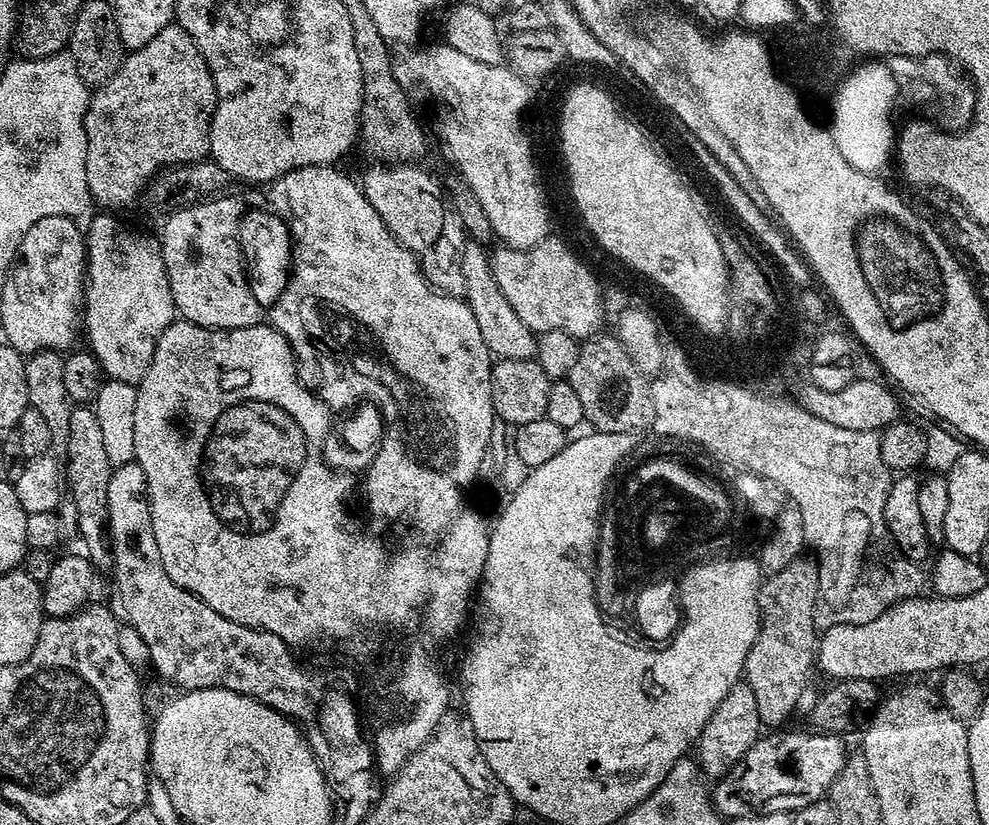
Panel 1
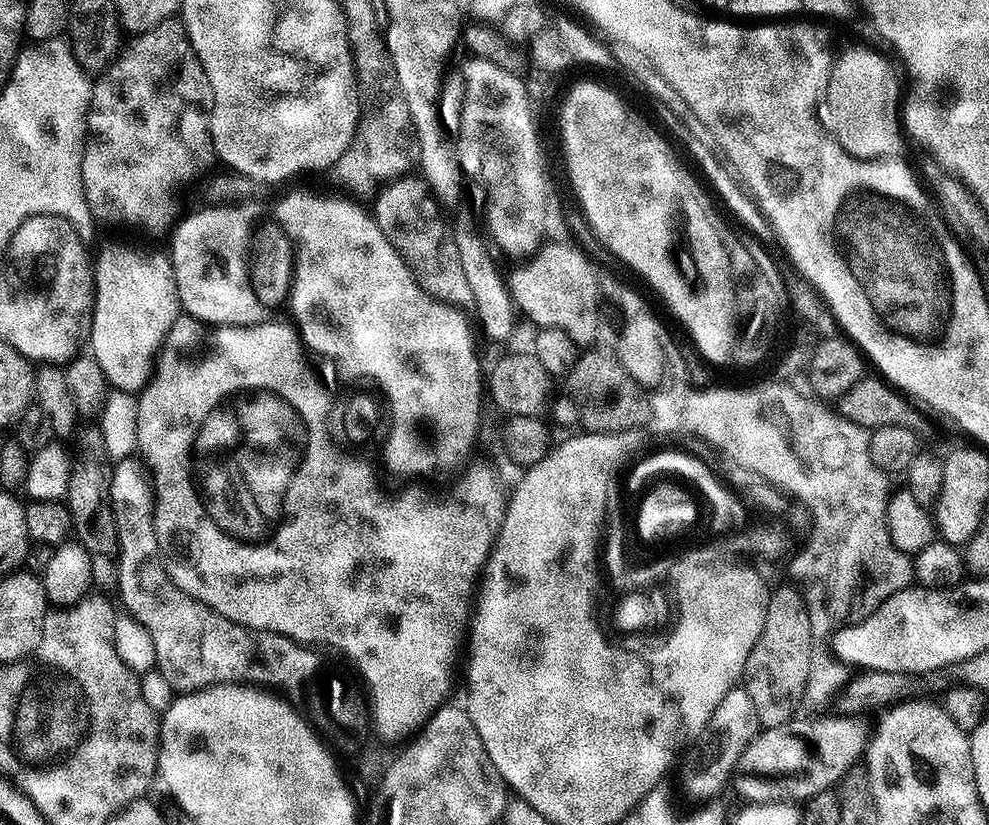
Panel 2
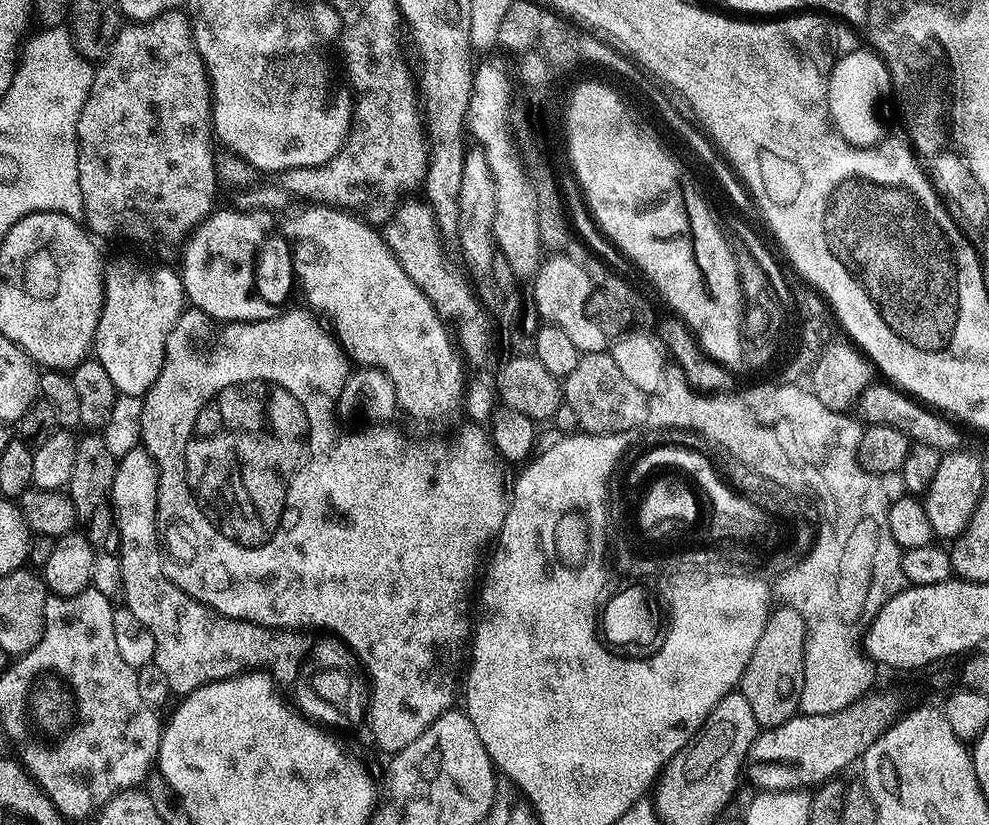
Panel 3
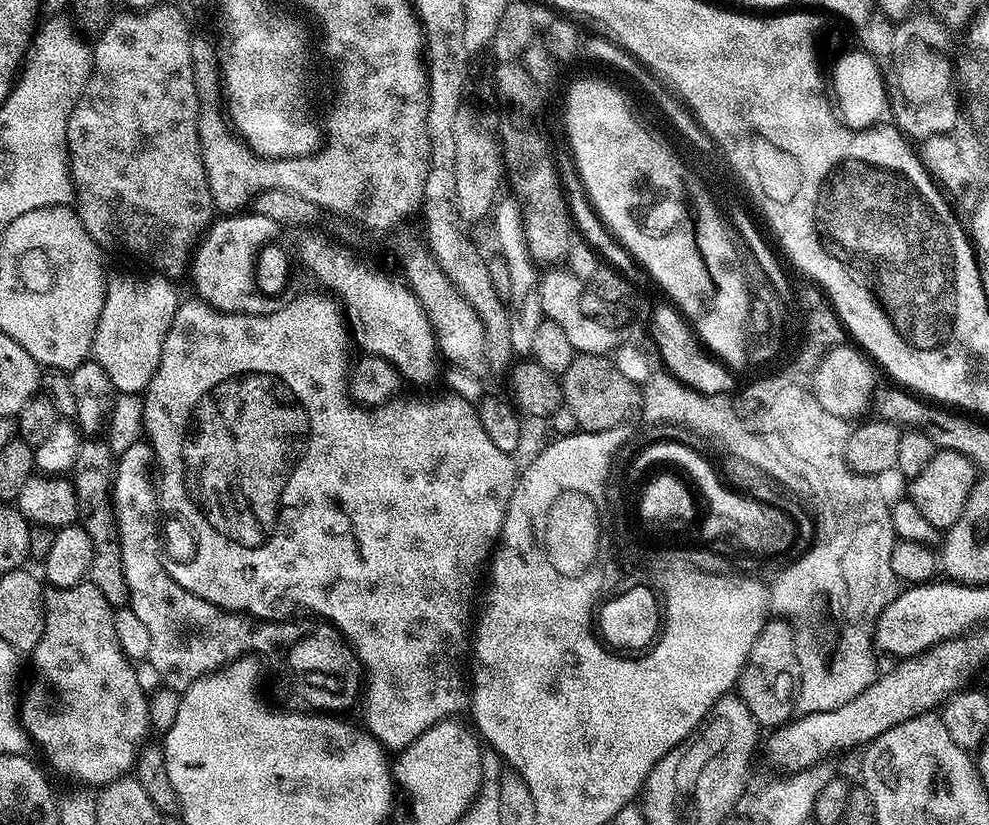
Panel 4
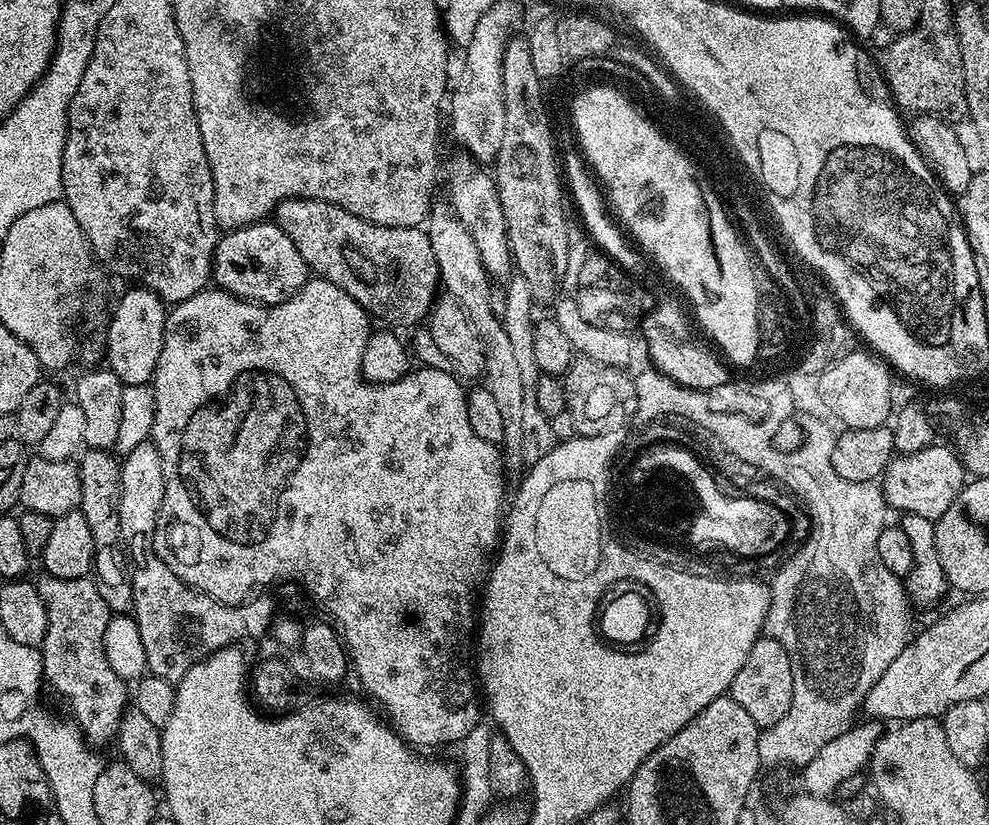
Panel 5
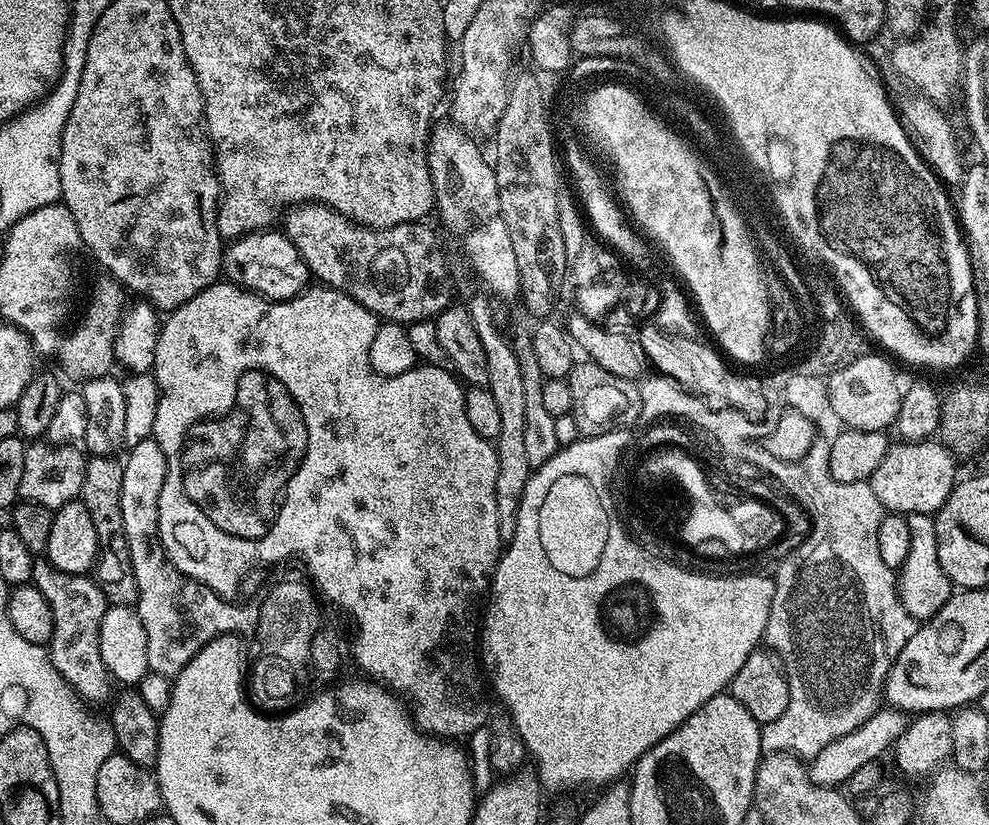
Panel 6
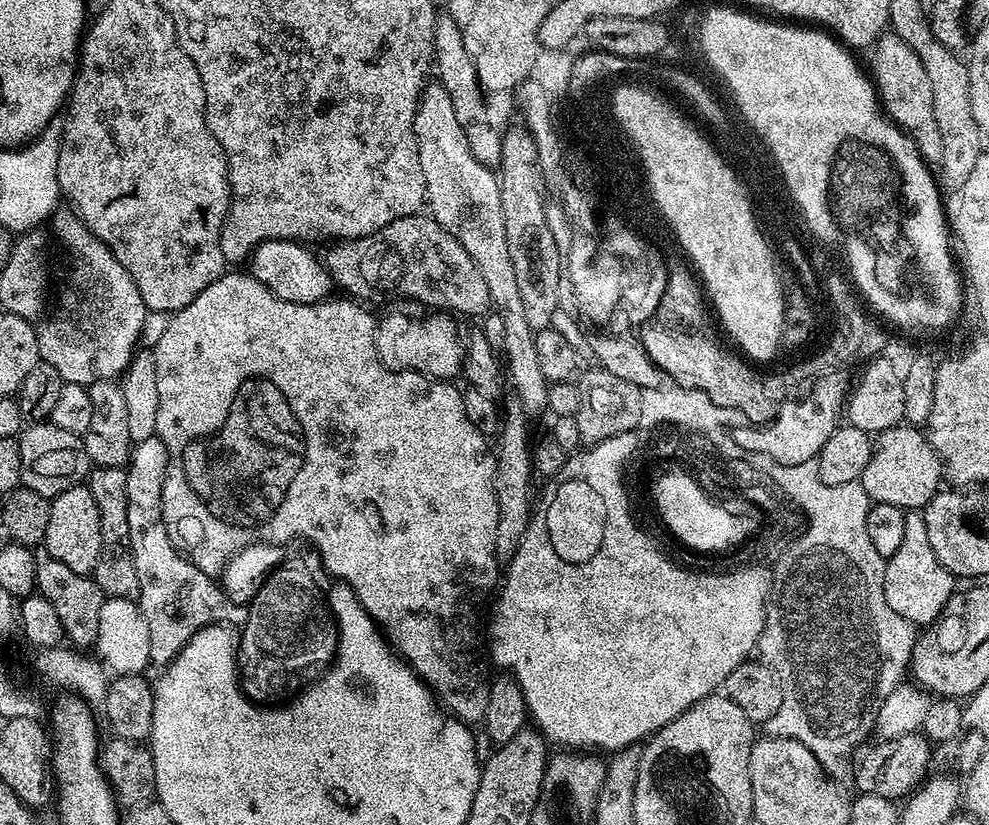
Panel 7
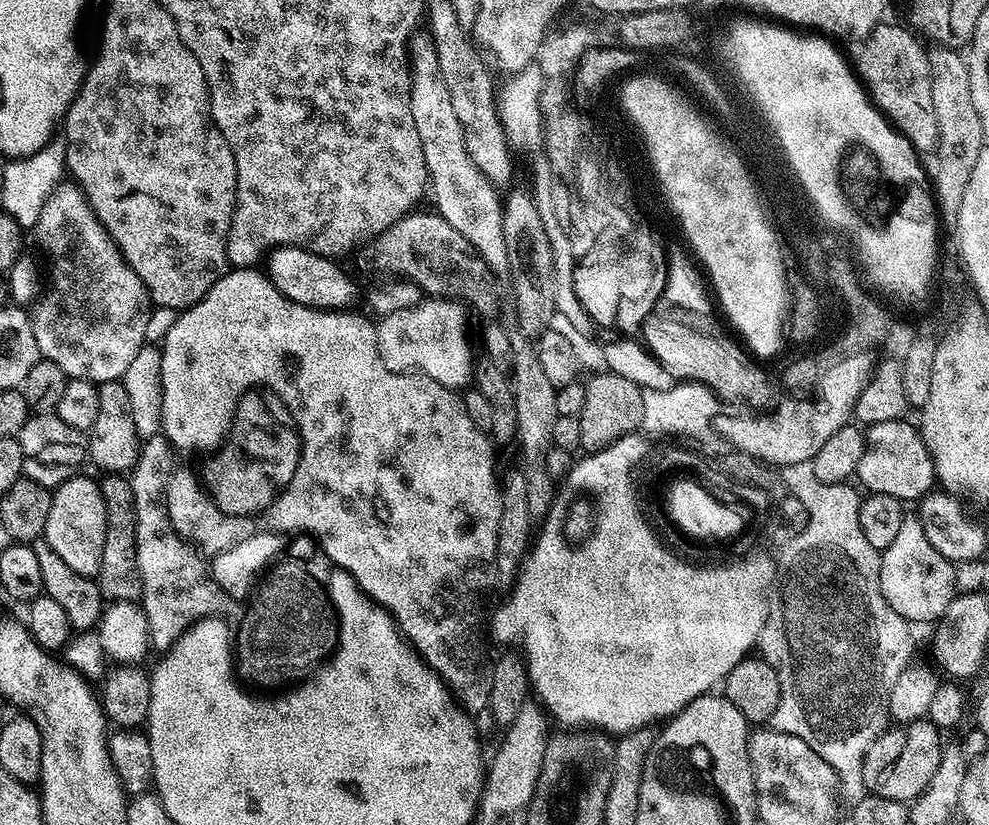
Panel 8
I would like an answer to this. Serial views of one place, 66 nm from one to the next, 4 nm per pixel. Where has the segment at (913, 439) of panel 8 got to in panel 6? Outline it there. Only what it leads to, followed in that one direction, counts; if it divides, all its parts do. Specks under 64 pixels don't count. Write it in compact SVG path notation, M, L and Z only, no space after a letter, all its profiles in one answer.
M939 439L896 442L878 462L871 478L878 502L892 514L935 514L958 483L957 457Z

